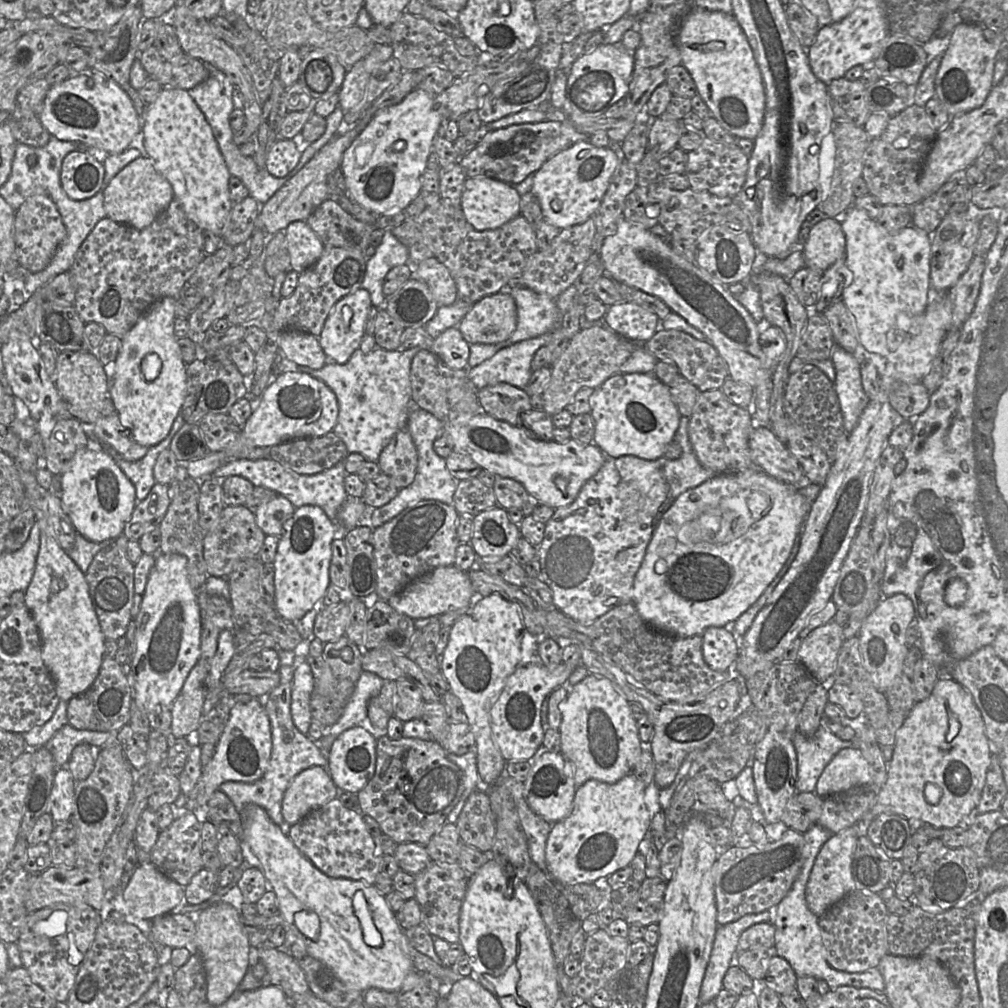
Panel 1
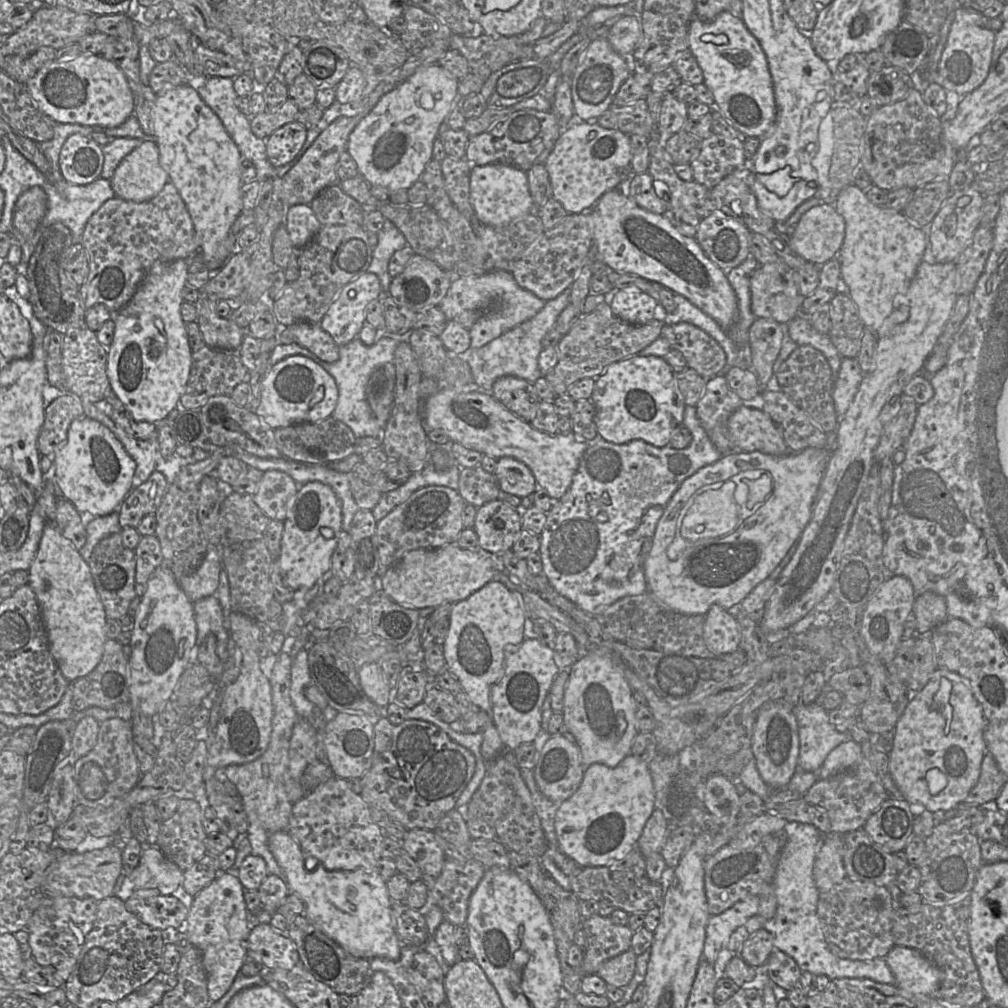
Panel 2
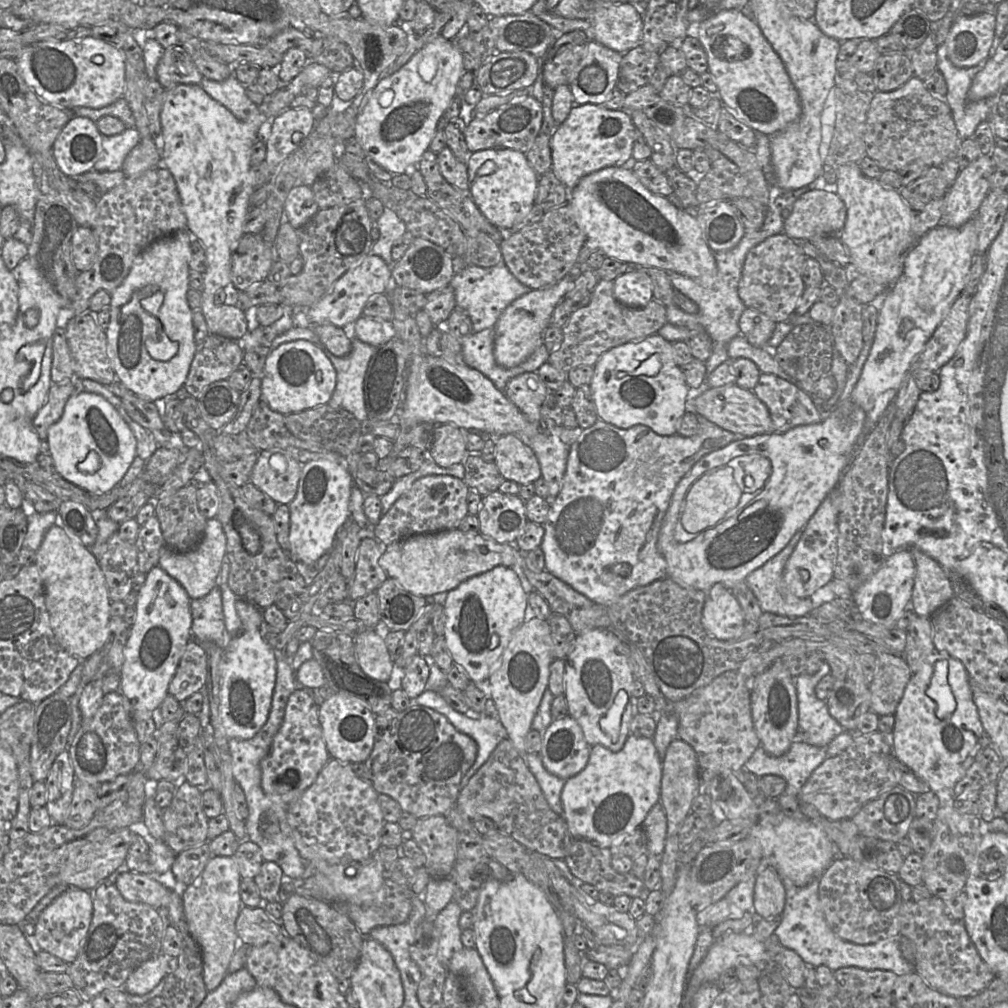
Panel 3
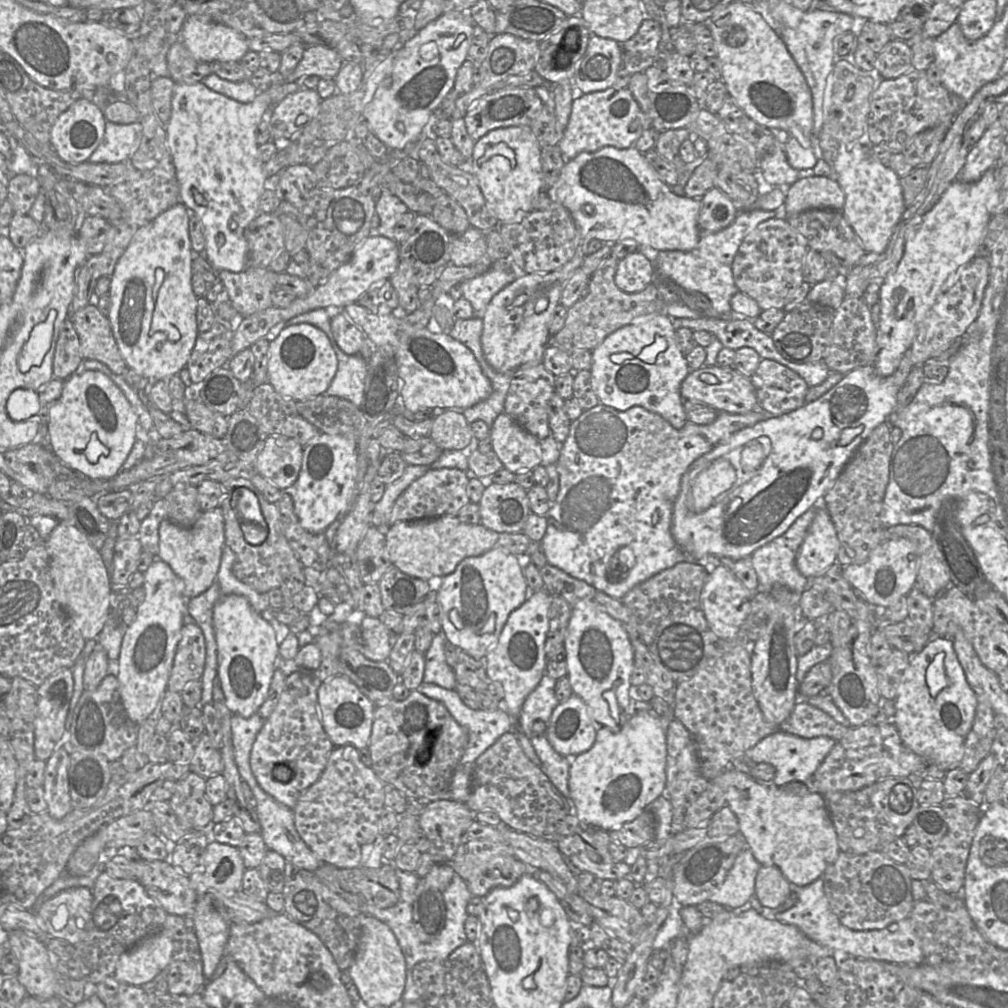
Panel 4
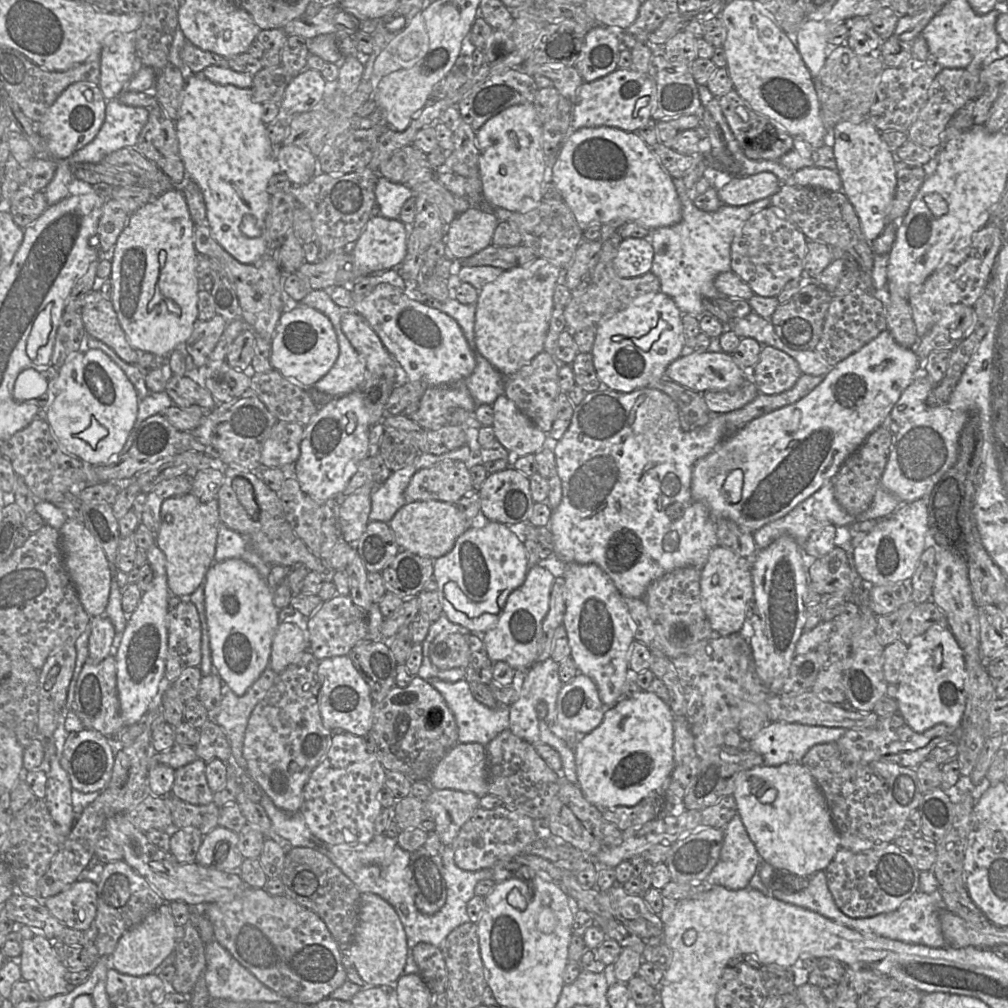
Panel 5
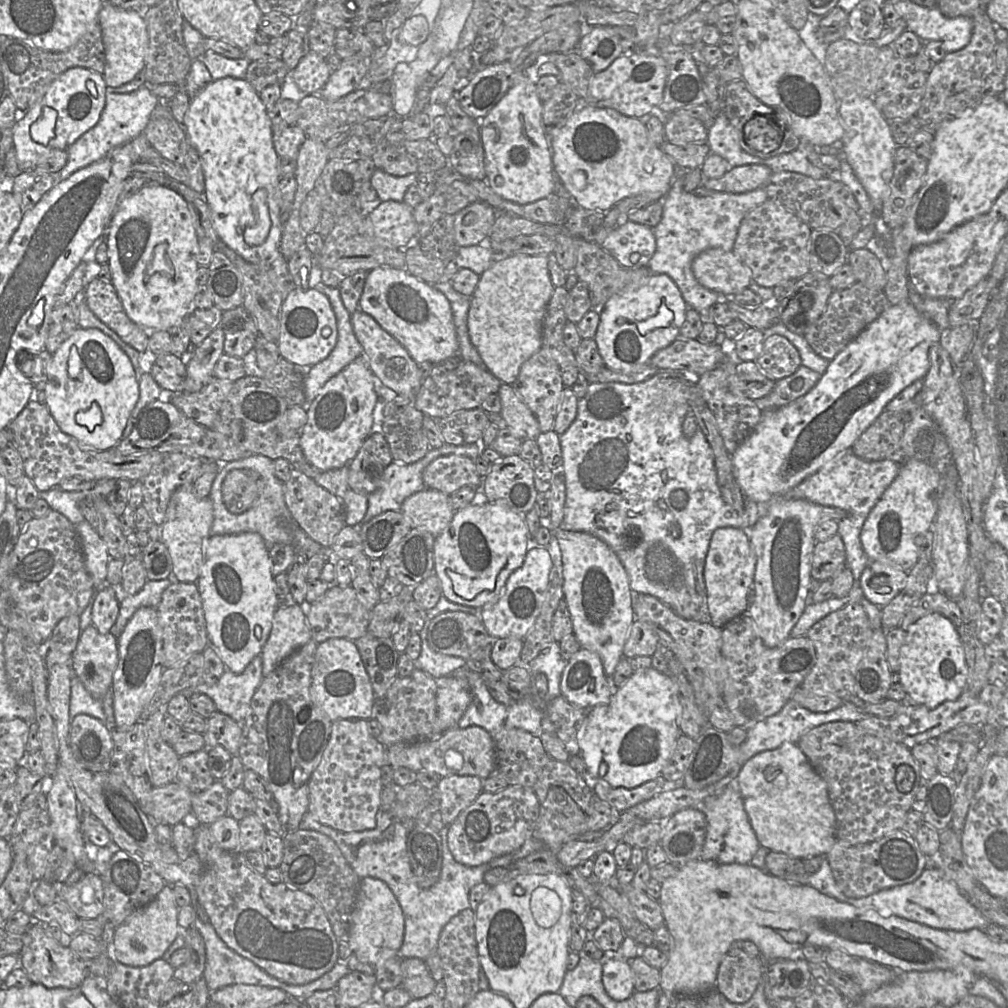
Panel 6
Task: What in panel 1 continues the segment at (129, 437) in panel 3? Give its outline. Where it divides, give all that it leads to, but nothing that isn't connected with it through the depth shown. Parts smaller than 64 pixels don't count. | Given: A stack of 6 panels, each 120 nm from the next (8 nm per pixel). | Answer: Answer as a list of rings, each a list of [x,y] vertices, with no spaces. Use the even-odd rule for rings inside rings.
[[[89,439],[89,446],[75,453],[69,467],[61,475],[61,501],[76,532],[87,540],[101,543],[113,540],[123,534],[124,527],[131,518],[136,505],[135,487],[117,465],[114,458],[102,450],[97,442],[91,442]]]

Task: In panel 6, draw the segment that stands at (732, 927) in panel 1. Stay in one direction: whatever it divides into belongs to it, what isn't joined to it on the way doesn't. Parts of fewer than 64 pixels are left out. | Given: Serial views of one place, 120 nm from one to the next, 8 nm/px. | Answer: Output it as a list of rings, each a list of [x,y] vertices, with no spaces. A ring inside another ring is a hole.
[[[731,781],[717,795],[702,804],[707,822],[707,833],[701,858],[721,864],[749,864],[760,845],[745,811],[737,782]]]

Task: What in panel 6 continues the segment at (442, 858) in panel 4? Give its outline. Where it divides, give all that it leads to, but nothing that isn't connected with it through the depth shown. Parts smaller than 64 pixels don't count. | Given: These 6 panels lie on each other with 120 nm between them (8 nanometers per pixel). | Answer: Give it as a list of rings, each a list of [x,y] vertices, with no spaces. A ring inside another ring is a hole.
[[[448,776],[440,779],[437,788],[440,792],[440,812],[444,826],[449,827],[459,814],[475,802],[483,792],[483,781],[476,776]]]

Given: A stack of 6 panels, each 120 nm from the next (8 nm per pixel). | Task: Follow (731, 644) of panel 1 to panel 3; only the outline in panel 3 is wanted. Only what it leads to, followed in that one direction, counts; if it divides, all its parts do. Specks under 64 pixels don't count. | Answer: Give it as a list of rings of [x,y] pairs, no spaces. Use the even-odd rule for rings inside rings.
[[[722,583],[710,588],[703,607],[702,622],[706,631],[718,640],[733,640],[742,635],[745,618],[732,590]]]

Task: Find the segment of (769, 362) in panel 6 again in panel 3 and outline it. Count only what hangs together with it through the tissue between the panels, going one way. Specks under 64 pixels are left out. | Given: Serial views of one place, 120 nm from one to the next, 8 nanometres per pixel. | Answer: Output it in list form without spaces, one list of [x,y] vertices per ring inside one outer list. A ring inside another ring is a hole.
[[[761,373],[753,391],[767,407],[776,432],[816,424],[824,416],[814,399],[795,382],[776,375]]]

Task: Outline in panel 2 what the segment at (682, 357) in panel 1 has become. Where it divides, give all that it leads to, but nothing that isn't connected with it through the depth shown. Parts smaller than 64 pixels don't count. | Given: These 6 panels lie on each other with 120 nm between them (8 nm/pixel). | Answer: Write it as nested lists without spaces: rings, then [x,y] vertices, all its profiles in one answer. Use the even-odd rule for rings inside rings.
[[[685,322],[664,325],[660,336],[667,339],[671,349],[681,352],[687,366],[706,381],[727,370],[723,349],[700,328]]]

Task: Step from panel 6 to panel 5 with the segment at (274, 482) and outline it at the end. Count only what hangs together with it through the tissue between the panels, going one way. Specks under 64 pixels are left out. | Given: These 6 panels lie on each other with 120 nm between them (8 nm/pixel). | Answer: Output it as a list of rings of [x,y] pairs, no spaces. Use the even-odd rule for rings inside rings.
[[[220,520],[218,530],[215,562],[238,558],[252,565],[257,571],[268,576],[271,566],[252,548],[250,543],[238,532],[228,528]]]

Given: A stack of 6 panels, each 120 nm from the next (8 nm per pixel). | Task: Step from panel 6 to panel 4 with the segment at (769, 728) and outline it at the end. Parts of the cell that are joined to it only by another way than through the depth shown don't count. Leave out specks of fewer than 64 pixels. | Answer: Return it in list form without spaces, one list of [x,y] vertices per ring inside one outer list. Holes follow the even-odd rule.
[[[782,730],[761,739],[746,753],[755,763],[768,763],[775,767],[774,784],[782,787],[791,782],[801,782],[815,792],[813,775],[837,741],[828,736],[802,738]]]

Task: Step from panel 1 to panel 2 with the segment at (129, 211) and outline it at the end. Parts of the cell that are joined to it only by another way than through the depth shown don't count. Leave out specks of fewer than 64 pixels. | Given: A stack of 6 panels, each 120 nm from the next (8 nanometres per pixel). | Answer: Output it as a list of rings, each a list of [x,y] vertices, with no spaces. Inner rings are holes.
[[[153,139],[142,143],[119,163],[110,179],[115,196],[134,202],[154,198],[170,181],[159,160],[159,149]]]

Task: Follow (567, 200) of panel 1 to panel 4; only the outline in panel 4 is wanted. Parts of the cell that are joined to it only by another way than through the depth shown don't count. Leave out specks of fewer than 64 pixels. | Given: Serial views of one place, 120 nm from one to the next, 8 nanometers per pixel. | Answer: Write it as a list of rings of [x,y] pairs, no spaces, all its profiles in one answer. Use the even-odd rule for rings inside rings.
[[[610,87],[573,99],[569,121],[558,145],[565,162],[581,152],[595,152],[606,146],[627,149],[634,146],[643,130],[650,128],[650,123],[650,104],[647,117],[629,88]]]

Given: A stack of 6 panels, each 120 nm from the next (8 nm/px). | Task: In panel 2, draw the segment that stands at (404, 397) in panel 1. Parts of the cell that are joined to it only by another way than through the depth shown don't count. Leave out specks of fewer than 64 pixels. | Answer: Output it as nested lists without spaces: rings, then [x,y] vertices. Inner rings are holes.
[[[380,335],[372,346],[366,346],[357,337],[344,346],[340,346],[339,359],[333,363],[320,360],[306,348],[296,343],[278,344],[271,353],[269,368],[292,355],[302,355],[312,359],[334,378],[337,385],[338,400],[332,416],[346,424],[358,439],[362,437],[379,438],[383,436],[386,422],[380,421],[372,413],[367,401],[367,384],[371,374],[378,366],[394,361],[394,354],[399,341],[387,335]]]

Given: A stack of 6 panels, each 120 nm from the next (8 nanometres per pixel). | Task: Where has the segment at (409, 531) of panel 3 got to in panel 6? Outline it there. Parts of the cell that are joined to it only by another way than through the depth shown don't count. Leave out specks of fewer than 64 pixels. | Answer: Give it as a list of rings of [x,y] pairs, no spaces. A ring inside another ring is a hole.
[[[455,454],[433,460],[424,469],[422,478],[427,489],[437,490],[448,496],[464,486],[477,489],[483,483],[475,460]]]

